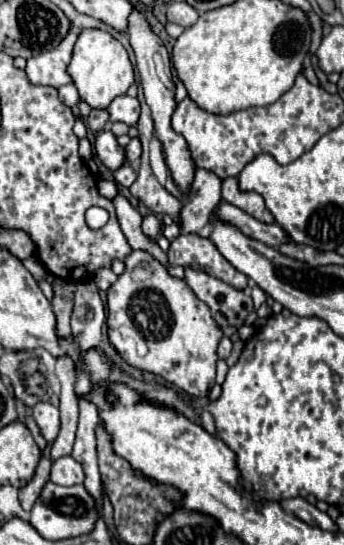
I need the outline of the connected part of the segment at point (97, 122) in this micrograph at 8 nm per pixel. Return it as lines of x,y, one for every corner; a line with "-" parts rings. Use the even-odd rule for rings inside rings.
91,109
89,117
87,117
87,127
93,133
97,133
97,131
101,131
107,125
107,119
109,119
109,115
107,115
105,109

